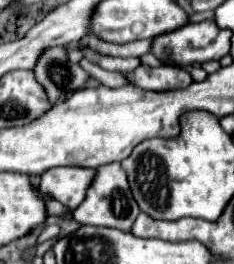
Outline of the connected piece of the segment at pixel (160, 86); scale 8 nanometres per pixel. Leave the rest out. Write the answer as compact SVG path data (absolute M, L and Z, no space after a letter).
M140 65L134 73L126 75L132 85L146 87L148 91L168 91L168 89L184 89L192 83L192 77L188 71L174 67L174 65L162 65L162 67L146 67Z

